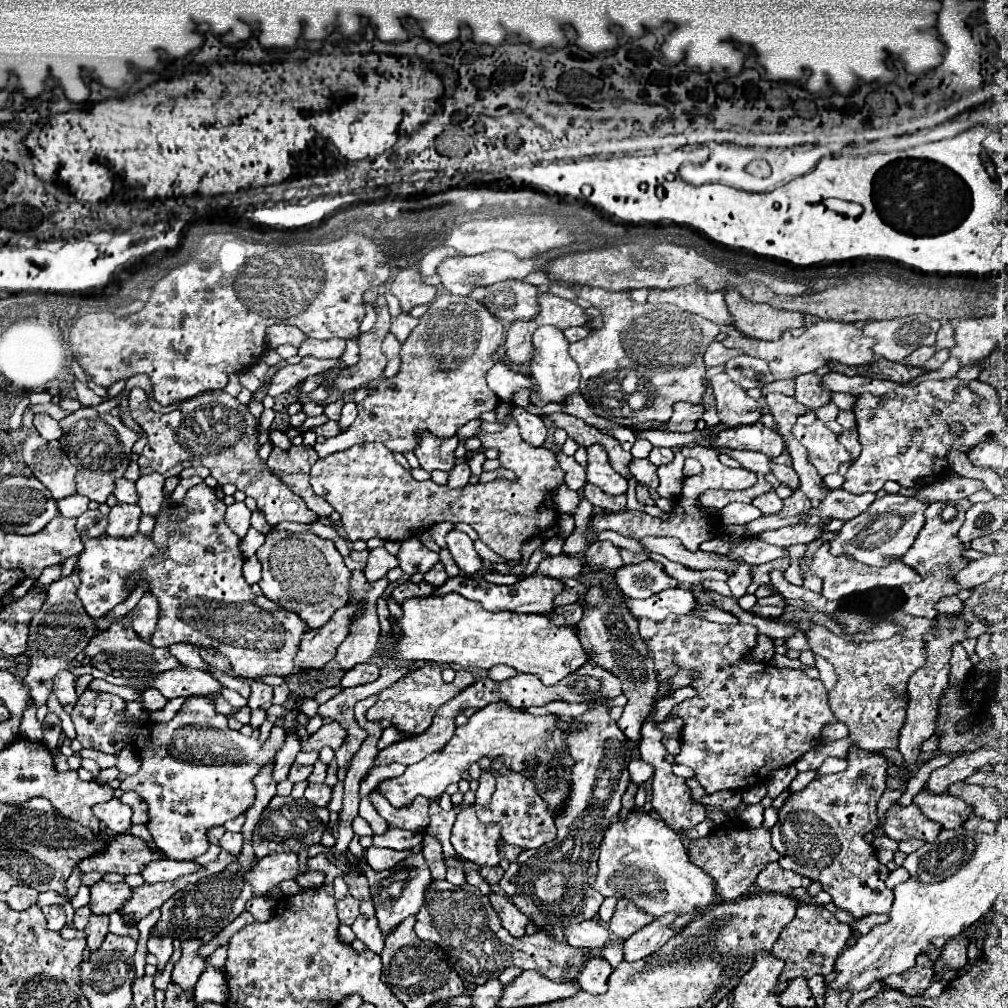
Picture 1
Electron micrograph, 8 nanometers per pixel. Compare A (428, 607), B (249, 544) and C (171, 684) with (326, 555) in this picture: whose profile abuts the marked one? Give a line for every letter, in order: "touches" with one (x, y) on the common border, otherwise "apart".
A: apart
B: touches (261, 545)
C: apart

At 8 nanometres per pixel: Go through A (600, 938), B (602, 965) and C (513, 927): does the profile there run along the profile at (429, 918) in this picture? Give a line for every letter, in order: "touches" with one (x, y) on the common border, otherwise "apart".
A: touches (574, 946)
B: touches (583, 968)
C: touches (500, 921)

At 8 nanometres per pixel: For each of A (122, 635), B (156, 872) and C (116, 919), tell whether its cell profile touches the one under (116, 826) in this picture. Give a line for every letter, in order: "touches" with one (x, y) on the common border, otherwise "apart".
A: apart
B: apart
C: apart

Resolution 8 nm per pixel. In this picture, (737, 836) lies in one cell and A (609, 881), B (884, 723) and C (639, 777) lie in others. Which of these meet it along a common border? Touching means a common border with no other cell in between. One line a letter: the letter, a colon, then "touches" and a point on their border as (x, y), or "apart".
A: touches (701, 870)
B: apart
C: apart

